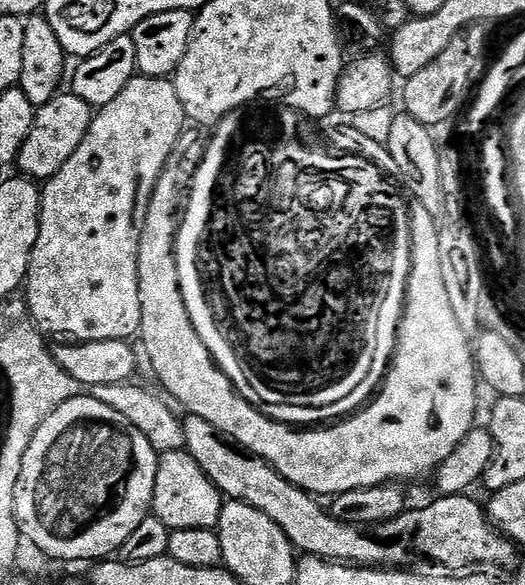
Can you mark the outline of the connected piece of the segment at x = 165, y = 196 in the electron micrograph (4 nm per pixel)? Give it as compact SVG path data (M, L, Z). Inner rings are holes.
M177 144L172 149L172 155L168 157L168 164L164 167L162 176L158 180L158 184L152 193L152 199L148 205L146 212L146 220L142 228L142 236L138 244L138 300L142 304L142 320L138 331L138 338L144 341L144 350L148 353L148 358L152 361L152 370L160 377L160 382L185 406L188 414L197 414L202 416L202 420L210 420L210 424L214 424L214 428L218 428L223 434L227 434L233 442L239 444L249 454L256 454L262 460L270 463L280 475L286 480L290 480L290 484L294 484L298 488L302 488L307 494L313 496L321 496L320 494L328 494L327 496L335 496L342 492L350 492L354 488L370 488L371 486L382 486L385 484L400 484L405 480L403 478L420 478L423 474L431 475L439 466L442 460L446 460L446 456L450 456L450 452L454 452L454 448L458 448L458 444L462 444L464 437L474 429L472 422L476 418L476 384L478 385L477 364L474 357L474 346L466 335L466 327L458 320L458 316L454 316L454 311L450 306L449 293L446 292L445 281L442 280L441 273L441 253L438 249L440 227L438 225L437 215L431 214L426 208L426 204L413 201L410 206L410 221L412 223L412 271L408 273L408 289L404 291L404 312L400 320L400 329L396 335L399 336L400 342L400 358L395 358L396 370L389 370L392 373L392 382L388 382L388 390L384 390L384 398L380 398L380 402L376 402L376 406L372 406L372 410L368 410L368 414L358 416L353 413L351 418L345 418L327 428L293 428L285 426L283 422L274 422L267 413L259 414L261 411L257 407L251 406L247 400L242 397L234 387L232 380L227 378L212 359L212 353L206 348L206 344L198 336L198 332L194 328L194 324L190 320L190 312L186 308L186 300L182 296L182 288L178 280L178 264L176 263L176 237L178 229L178 212L176 216L176 197L180 194L180 169L188 162L188 150L184 144Z

